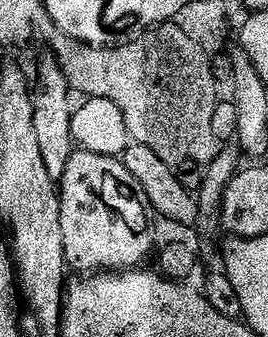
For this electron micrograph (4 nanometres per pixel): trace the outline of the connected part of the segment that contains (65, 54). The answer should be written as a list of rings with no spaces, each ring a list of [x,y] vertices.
[[[156,27],[139,33],[133,40],[121,46],[103,48],[89,46],[69,38],[64,32],[56,30],[54,45],[50,48],[57,58],[71,91],[91,98],[107,98],[120,108],[124,124],[131,139],[144,148],[152,148],[160,160],[164,156],[176,156],[180,150],[188,150],[188,160],[207,164],[219,155],[220,143],[212,136],[212,112],[216,112],[220,101],[218,90],[214,87],[214,70],[208,56],[199,53],[191,42],[177,28]]]

